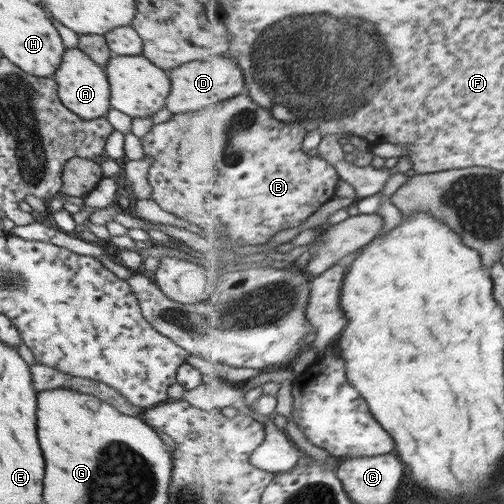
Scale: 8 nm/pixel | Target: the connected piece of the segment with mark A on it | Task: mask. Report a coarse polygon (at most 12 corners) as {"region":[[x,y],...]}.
{"region":[[78,48],[53,72],[61,104],[81,121],[106,117],[109,82]]}

